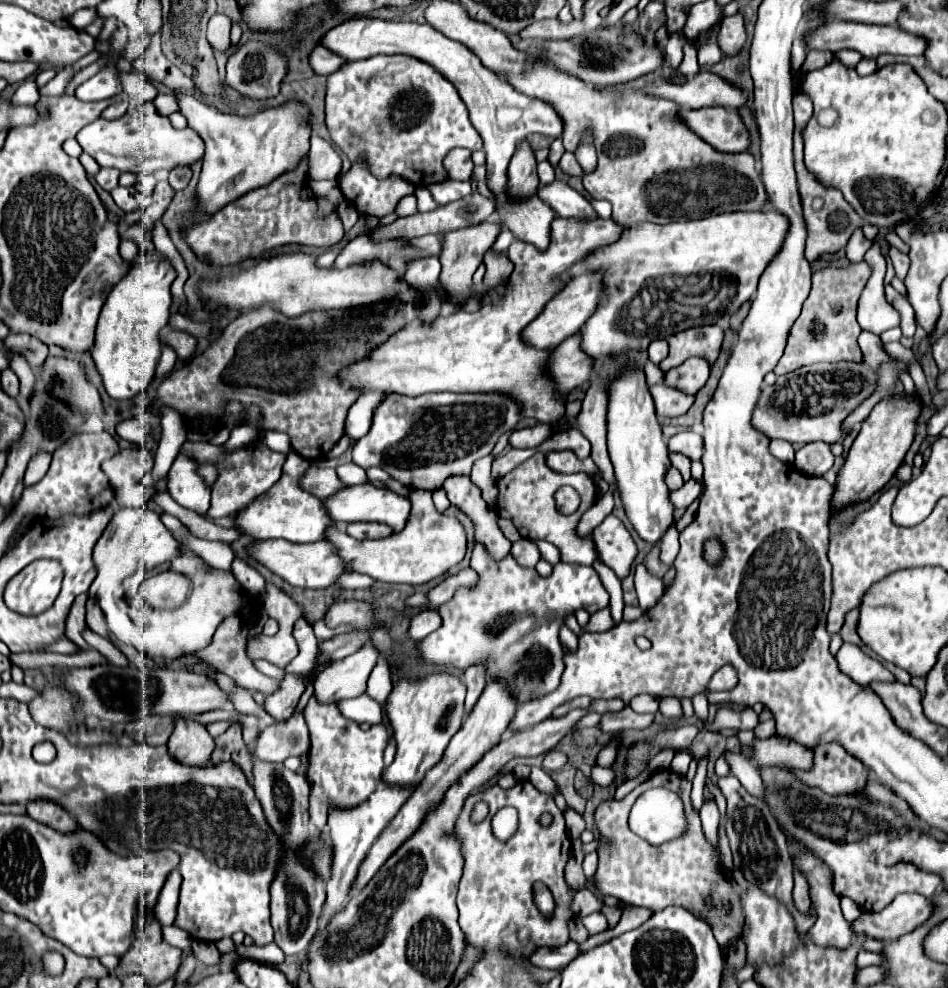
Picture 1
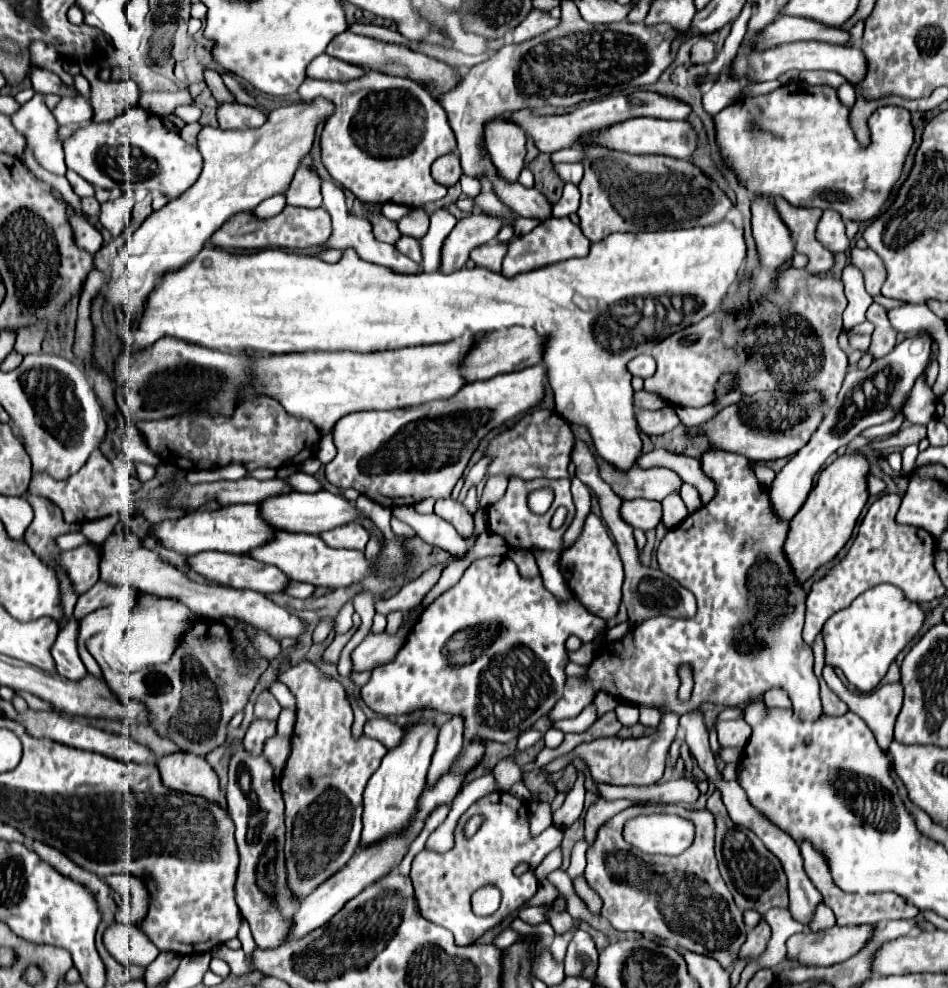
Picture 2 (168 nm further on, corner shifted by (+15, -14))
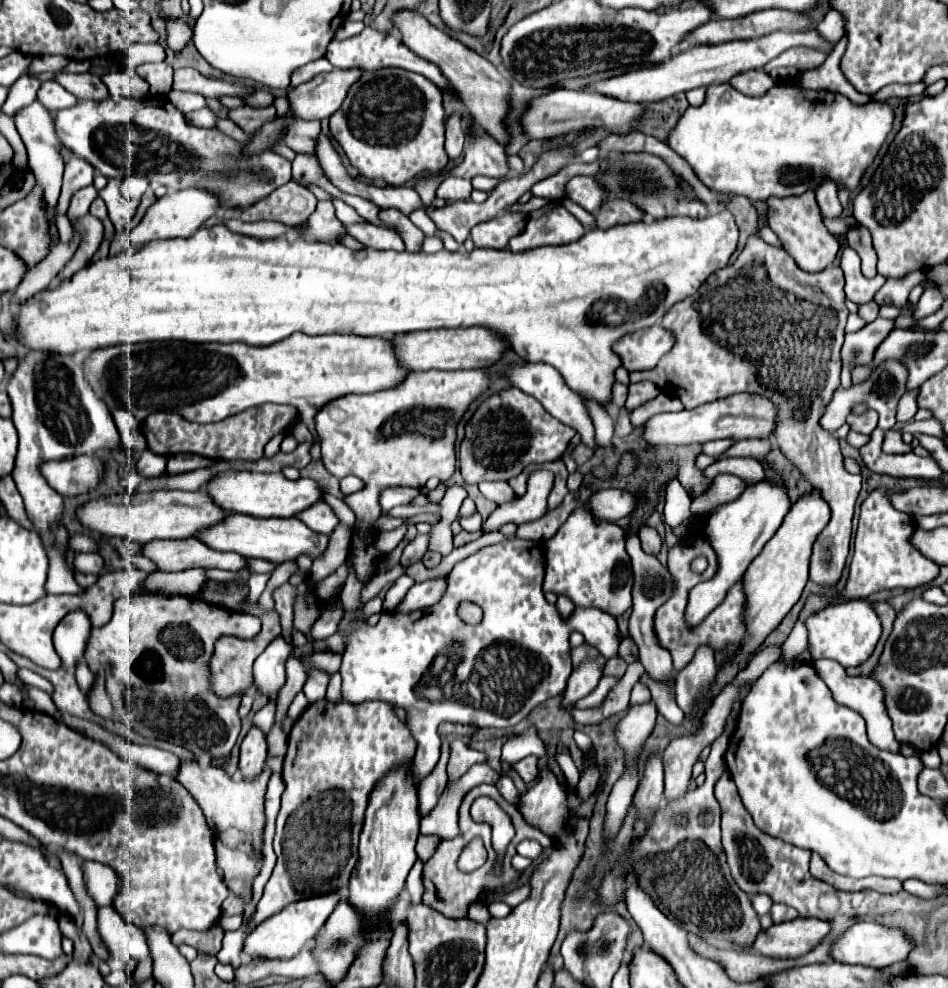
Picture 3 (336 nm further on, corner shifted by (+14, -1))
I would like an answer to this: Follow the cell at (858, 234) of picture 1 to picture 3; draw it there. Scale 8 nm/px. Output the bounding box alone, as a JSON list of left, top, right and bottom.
[815,181,841,217]

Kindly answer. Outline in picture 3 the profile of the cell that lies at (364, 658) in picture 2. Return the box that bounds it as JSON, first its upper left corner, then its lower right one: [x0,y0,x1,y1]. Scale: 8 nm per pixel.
[397,575,447,613]

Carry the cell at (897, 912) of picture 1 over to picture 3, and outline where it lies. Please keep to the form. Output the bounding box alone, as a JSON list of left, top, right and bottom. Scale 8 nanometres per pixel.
[753,917,829,959]

